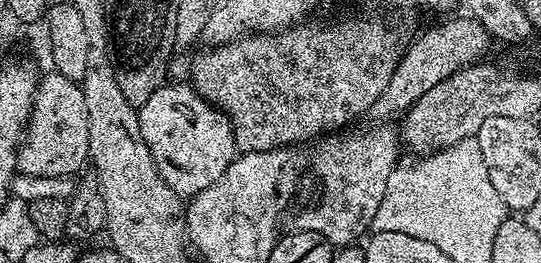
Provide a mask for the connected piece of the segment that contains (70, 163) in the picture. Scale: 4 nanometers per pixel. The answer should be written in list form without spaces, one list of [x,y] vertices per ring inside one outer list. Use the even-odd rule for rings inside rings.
[[[55,73],[41,78],[36,90],[36,100],[32,102],[32,116],[19,144],[16,166],[25,175],[34,177],[58,177],[59,175],[75,176],[76,170],[83,163],[89,162],[88,146],[90,145],[90,117],[86,113],[86,97],[83,86],[70,77],[62,77]]]

